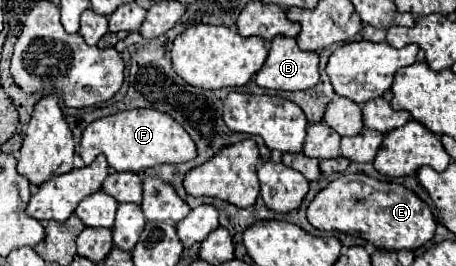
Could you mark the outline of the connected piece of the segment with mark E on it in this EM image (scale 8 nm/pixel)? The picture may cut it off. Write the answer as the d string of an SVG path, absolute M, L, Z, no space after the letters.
M342 174L322 188L308 206L308 220L318 230L360 234L376 248L416 250L434 238L436 222L424 200L398 182L376 180L368 174Z

